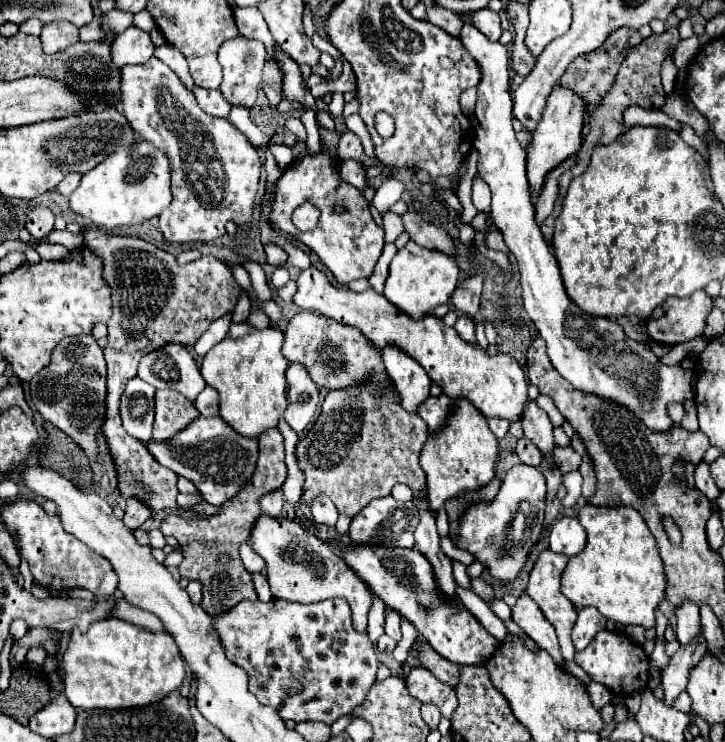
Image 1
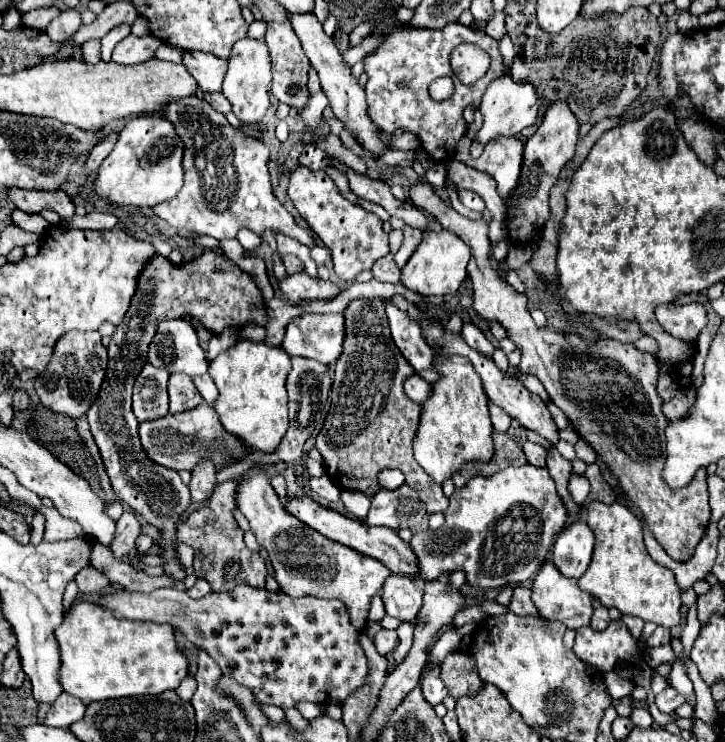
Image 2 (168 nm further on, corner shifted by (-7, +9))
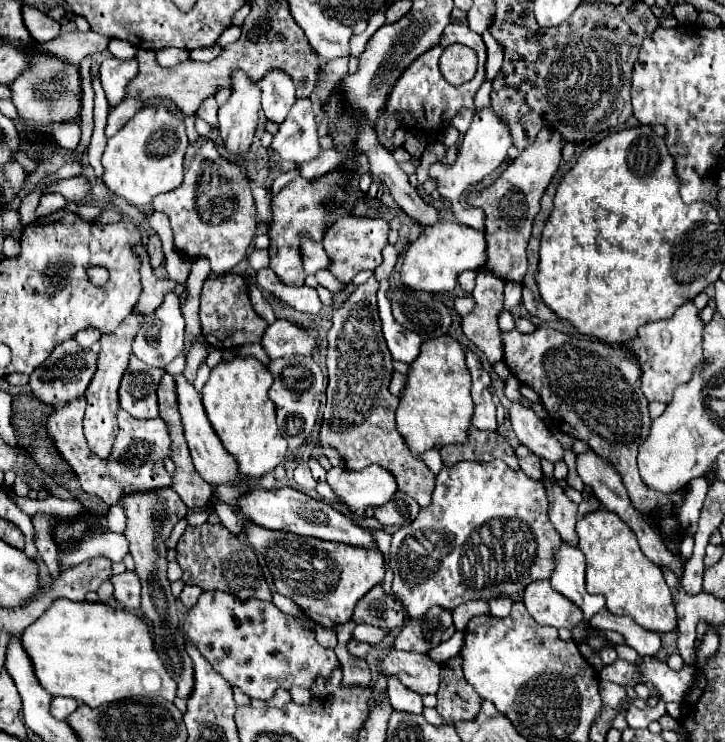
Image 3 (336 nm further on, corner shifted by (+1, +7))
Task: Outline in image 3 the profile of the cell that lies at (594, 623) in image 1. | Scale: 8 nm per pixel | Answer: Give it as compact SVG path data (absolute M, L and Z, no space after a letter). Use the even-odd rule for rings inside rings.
M608 609L600 611L600 615L594 615L590 619L590 627L620 633L624 637L626 645L632 647L640 657L652 657L660 649L660 635L658 633L652 633L652 631L640 627L638 623L634 623L632 617L612 615Z

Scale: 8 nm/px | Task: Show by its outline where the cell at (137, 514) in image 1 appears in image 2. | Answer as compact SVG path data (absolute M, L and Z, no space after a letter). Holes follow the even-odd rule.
M134 511L122 513L122 517L118 519L116 541L110 545L112 551L116 553L116 557L120 557L122 561L128 561L128 557L132 557L134 541L136 541L138 535L140 535L140 521L138 521L138 515L136 515Z

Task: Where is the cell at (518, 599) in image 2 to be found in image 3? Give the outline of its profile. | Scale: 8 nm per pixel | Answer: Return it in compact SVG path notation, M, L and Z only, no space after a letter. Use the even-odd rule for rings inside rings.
M496 597L496 599L490 599L488 605L490 605L490 615L502 619L502 617L506 617L510 613L512 599L508 599L508 597Z

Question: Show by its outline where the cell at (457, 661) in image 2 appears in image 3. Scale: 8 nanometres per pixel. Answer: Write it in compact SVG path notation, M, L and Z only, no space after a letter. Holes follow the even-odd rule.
M452 681L446 689L442 689L442 695L438 697L436 711L442 715L446 725L456 725L458 721L472 721L478 711L482 699L468 687L468 683L462 681Z

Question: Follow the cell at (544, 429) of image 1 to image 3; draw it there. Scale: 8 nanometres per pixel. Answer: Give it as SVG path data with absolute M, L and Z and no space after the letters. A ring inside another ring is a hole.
M542 479L546 487L546 495L550 501L550 519L554 529L558 531L560 539L564 543L576 545L576 521L578 521L578 505L572 503L566 495L564 489L554 483L554 479Z

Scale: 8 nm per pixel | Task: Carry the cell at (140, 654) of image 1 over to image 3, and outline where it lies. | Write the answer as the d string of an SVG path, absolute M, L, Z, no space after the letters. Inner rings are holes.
M60 599L52 603L52 607L46 609L44 615L22 633L22 647L32 661L36 679L52 697L74 697L78 703L84 703L88 707L100 707L102 703L112 703L136 695L164 697L166 701L174 701L176 697L176 683L164 671L164 665L154 651L148 623L140 615L130 613L124 607L106 605L100 601L78 603Z

